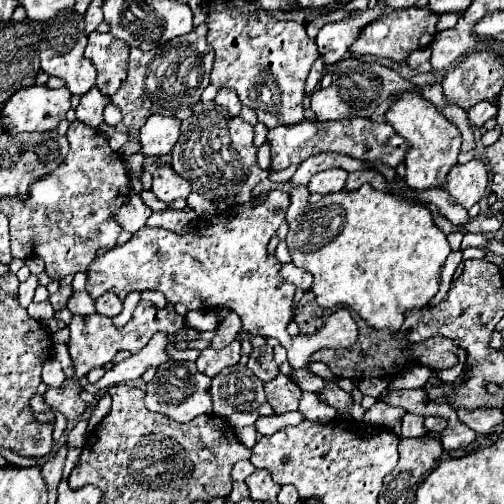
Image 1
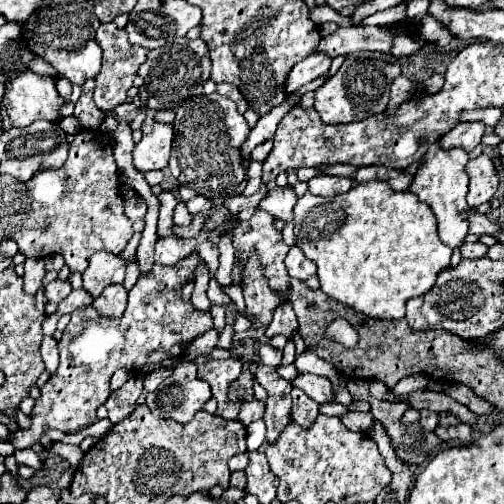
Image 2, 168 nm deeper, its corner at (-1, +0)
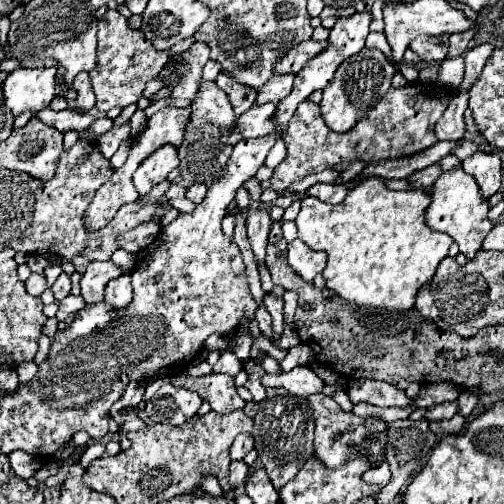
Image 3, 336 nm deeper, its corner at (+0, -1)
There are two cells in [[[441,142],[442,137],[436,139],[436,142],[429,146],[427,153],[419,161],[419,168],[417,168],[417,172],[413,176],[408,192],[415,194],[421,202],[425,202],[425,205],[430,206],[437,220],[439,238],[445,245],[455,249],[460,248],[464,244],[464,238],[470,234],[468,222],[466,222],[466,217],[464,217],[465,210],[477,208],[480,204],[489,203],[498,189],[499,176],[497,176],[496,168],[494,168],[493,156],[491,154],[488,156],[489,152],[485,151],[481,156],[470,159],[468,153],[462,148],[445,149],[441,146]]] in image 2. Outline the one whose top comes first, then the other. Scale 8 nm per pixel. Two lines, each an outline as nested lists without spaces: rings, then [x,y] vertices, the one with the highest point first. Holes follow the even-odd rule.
[[[442,137],[433,142],[427,153],[419,161],[419,168],[413,176],[408,192],[411,192],[429,205],[438,225],[438,234],[442,242],[454,249],[460,248],[464,244],[464,238],[470,234],[468,222],[464,217],[465,210],[470,209],[466,201],[469,177],[465,172],[467,161],[470,156],[462,148],[448,148],[441,146]]]
[[[485,151],[481,156],[470,159],[465,166],[465,172],[469,177],[466,201],[470,208],[477,208],[480,204],[489,203],[495,195],[499,184],[494,162],[491,154]]]

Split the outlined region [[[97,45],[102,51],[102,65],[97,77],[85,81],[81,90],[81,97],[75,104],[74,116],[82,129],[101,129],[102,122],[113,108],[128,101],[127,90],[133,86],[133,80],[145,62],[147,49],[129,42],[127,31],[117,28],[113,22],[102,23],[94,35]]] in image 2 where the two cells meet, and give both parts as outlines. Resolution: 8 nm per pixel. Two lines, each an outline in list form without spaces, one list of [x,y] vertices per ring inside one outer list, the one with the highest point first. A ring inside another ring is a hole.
[[[113,22],[102,23],[98,26],[97,33],[94,35],[97,45],[102,51],[102,65],[95,77],[94,102],[98,109],[112,113],[113,108],[128,101],[127,90],[133,86],[133,80],[145,62],[147,49],[129,42],[127,31],[117,28]]]
[[[95,79],[85,81],[81,90],[81,97],[75,104],[74,116],[79,121],[82,129],[101,129],[106,118],[106,111],[98,109],[94,102]]]

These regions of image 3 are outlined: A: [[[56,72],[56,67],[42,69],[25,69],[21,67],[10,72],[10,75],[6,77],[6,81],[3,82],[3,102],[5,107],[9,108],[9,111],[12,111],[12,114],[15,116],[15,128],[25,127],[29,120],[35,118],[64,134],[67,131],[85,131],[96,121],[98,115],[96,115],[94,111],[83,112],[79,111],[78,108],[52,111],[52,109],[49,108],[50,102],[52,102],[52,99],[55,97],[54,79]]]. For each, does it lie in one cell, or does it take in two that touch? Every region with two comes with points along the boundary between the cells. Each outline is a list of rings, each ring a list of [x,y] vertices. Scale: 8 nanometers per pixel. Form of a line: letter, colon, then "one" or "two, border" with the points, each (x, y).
A: two, border (48, 108), (24, 110), (15, 116)

